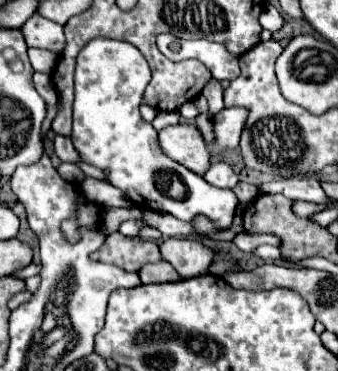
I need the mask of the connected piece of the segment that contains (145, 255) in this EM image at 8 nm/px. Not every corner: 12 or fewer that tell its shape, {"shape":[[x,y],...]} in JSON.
{"shape":[[107,235],[93,261],[139,271],[161,261],[159,245]]}

